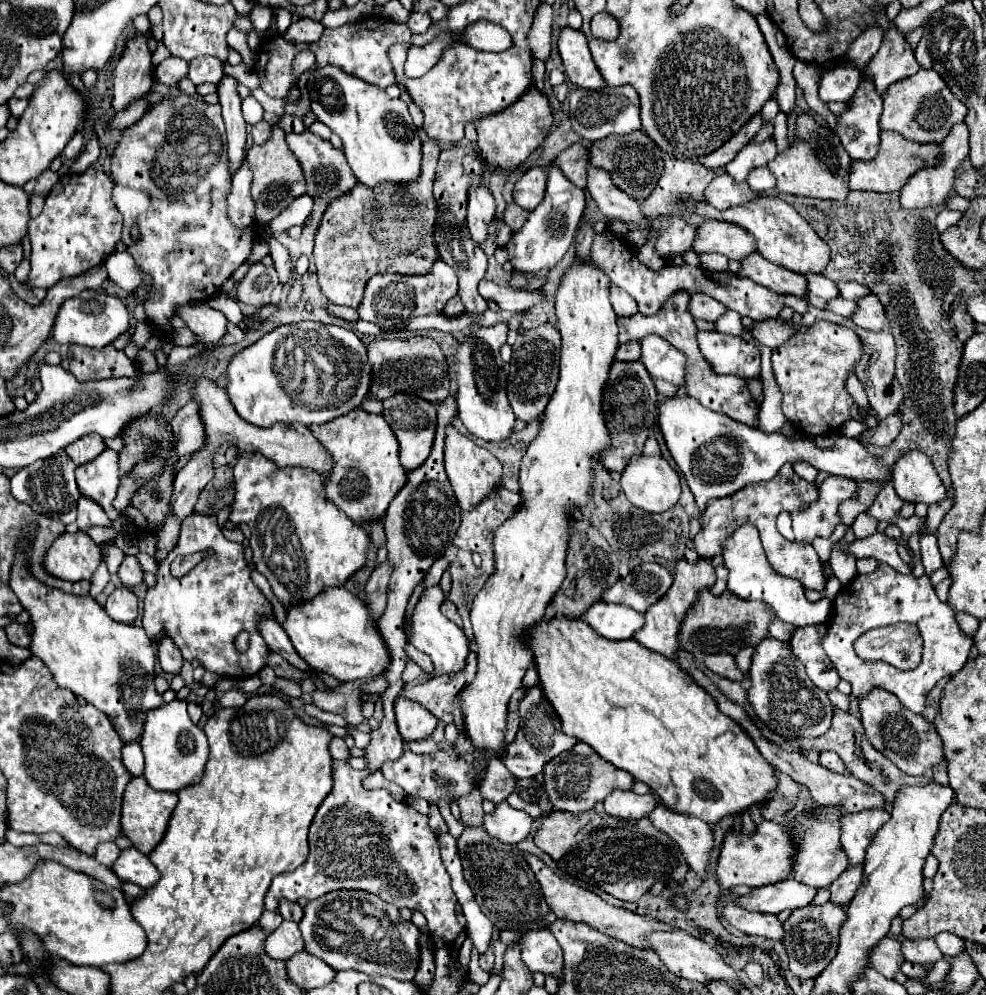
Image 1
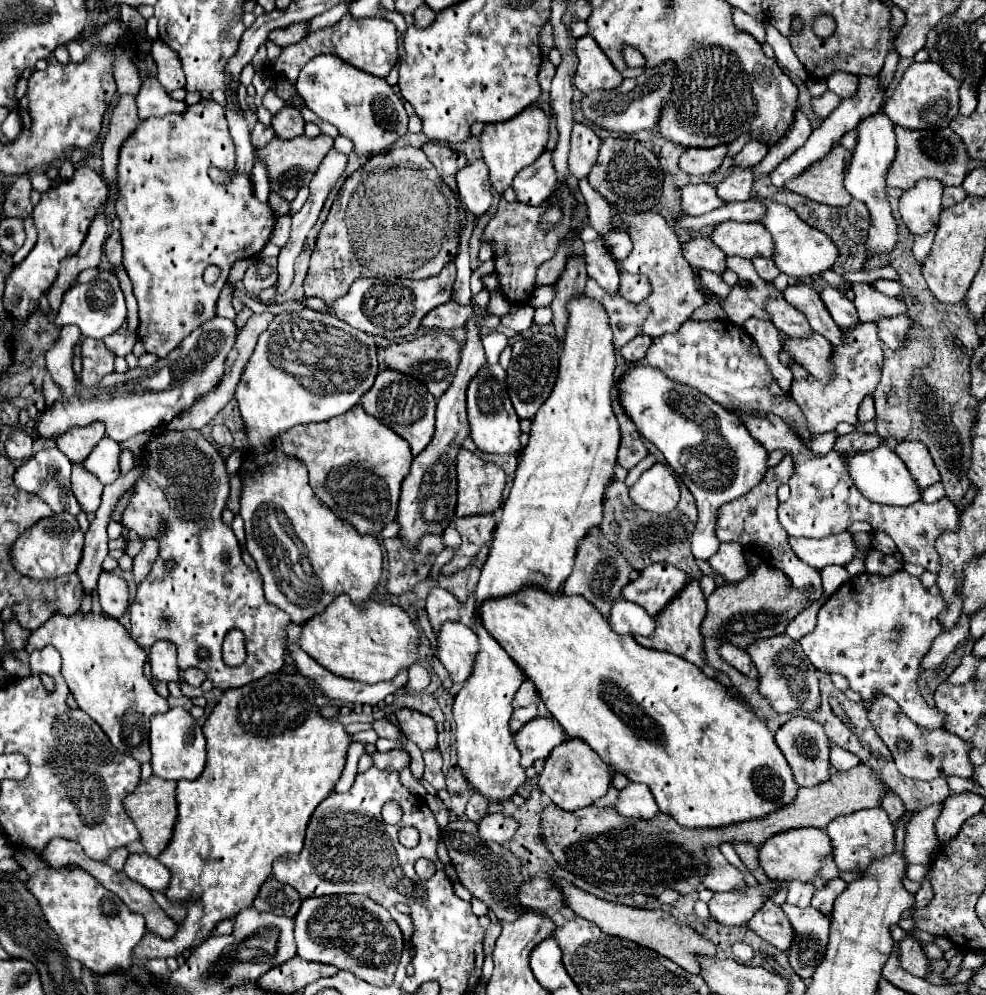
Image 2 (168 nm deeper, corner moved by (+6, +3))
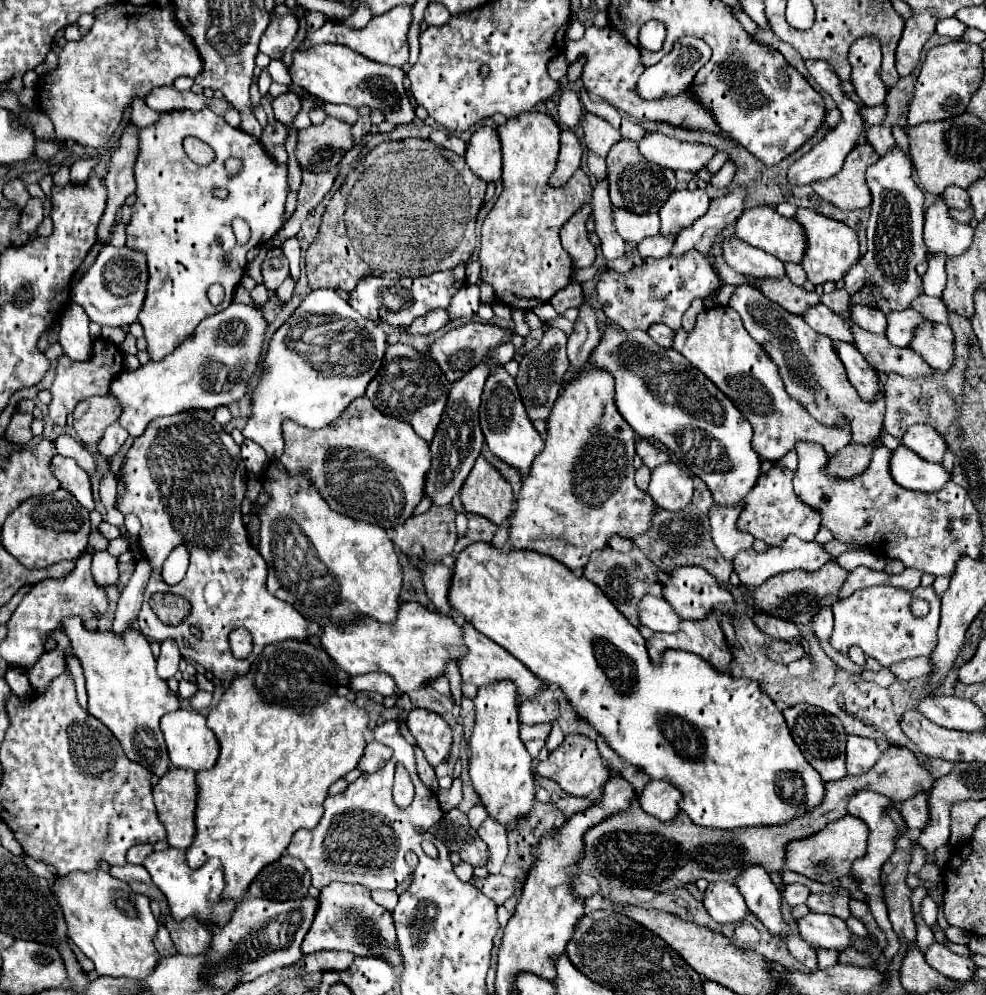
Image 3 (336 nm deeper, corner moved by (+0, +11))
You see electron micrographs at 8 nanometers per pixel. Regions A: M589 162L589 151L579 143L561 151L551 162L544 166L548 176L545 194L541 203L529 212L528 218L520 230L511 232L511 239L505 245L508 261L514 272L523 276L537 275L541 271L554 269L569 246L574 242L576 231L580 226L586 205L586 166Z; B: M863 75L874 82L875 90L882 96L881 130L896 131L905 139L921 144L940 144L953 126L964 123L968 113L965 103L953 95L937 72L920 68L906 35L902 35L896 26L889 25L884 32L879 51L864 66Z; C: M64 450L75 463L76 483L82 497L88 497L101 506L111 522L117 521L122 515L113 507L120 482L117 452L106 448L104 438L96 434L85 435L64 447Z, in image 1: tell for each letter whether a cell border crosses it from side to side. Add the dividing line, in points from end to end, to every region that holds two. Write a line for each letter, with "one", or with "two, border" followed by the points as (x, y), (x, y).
A: two, border (548, 175), (555, 166), (574, 185), (583, 189)
B: two, border (919, 67), (912, 74), (894, 82), (882, 96)
C: two, border (105, 447), (91, 460), (76, 466)

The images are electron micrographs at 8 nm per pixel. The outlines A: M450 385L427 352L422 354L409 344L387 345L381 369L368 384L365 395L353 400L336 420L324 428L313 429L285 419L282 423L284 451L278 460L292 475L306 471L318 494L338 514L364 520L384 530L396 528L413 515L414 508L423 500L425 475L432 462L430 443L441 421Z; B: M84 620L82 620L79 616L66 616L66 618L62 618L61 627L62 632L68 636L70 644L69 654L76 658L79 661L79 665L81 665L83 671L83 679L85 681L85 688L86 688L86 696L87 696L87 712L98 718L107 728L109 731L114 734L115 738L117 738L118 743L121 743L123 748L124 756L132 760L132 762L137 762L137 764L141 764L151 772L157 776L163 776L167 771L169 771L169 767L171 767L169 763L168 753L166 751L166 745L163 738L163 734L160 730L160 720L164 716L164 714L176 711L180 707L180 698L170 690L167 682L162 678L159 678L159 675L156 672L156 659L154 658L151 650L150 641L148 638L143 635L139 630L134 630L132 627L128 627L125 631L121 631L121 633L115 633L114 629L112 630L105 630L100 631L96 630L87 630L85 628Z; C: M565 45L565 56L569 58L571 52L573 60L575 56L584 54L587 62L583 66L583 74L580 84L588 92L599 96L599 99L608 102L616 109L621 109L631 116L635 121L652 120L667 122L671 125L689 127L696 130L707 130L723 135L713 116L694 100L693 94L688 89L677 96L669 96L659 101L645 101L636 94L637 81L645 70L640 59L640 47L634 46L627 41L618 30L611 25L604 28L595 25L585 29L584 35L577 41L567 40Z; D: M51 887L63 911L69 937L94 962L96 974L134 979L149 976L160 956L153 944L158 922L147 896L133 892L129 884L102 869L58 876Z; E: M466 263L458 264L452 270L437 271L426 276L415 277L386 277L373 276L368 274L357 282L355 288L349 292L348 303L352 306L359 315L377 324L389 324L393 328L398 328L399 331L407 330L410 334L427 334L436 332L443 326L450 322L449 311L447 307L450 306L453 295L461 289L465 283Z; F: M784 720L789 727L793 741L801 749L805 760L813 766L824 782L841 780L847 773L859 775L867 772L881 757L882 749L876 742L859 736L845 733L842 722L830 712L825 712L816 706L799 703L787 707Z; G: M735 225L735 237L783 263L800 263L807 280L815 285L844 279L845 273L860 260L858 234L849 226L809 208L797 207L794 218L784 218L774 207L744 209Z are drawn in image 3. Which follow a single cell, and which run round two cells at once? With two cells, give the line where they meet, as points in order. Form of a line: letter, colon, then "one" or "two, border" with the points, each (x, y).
A: two, border (363, 395), (385, 415), (405, 421), (418, 436), (429, 443)
B: one
C: one
D: one
E: two, border (446, 309), (437, 308), (424, 313), (417, 317), (407, 329)
F: two, border (848, 735), (845, 739), (845, 769), (847, 772)
G: two, border (794, 218), (801, 226), (801, 231), (804, 234), (804, 251), (800, 263)

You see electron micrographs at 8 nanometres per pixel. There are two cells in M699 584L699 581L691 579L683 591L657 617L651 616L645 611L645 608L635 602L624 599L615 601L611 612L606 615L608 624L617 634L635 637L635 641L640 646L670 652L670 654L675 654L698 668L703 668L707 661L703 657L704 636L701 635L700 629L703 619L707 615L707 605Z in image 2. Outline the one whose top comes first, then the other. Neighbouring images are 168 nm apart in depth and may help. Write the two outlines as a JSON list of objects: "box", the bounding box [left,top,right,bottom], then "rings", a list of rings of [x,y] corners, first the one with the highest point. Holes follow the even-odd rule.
[{"box":[635,580,707,668],"rings":[[[690,580],[689,584],[675,597],[663,612],[656,617],[656,628],[651,636],[635,635],[635,641],[640,646],[651,648],[653,650],[662,650],[662,652],[670,652],[683,658],[698,668],[703,668],[706,664],[706,658],[703,657],[703,638],[700,629],[702,622],[707,615],[706,599],[699,581]]]},{"box":[608,600,656,636],"rings":[[[629,600],[615,601],[609,615],[608,624],[622,635],[651,636],[656,628],[656,617],[651,616],[645,608]]]}]

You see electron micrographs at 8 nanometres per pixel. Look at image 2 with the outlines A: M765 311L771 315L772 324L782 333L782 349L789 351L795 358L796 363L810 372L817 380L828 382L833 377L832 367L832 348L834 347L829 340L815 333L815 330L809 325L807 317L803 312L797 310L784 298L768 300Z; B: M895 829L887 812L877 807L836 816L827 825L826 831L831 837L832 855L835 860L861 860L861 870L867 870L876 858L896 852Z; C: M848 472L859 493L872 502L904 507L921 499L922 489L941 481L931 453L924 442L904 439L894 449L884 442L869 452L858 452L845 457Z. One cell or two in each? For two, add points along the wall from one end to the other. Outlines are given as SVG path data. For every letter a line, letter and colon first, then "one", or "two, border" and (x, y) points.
A: two, border (814, 333), (809, 336), (789, 336), (785, 334), (783, 336)
B: one
C: two, border (894, 449), (893, 451), (904, 463), (921, 489)

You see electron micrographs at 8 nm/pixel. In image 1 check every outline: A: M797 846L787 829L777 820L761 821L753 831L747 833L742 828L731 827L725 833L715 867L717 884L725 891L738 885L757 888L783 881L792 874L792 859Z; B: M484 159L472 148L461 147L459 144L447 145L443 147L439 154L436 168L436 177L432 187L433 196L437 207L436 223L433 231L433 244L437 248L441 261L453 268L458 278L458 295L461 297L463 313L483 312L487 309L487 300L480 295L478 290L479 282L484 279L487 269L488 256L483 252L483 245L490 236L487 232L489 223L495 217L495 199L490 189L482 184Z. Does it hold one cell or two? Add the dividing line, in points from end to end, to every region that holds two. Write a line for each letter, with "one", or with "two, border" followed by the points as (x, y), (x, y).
A: one
B: two, border (482, 184), (473, 186), (468, 191), (465, 210), (465, 224), (468, 235), (479, 246)

